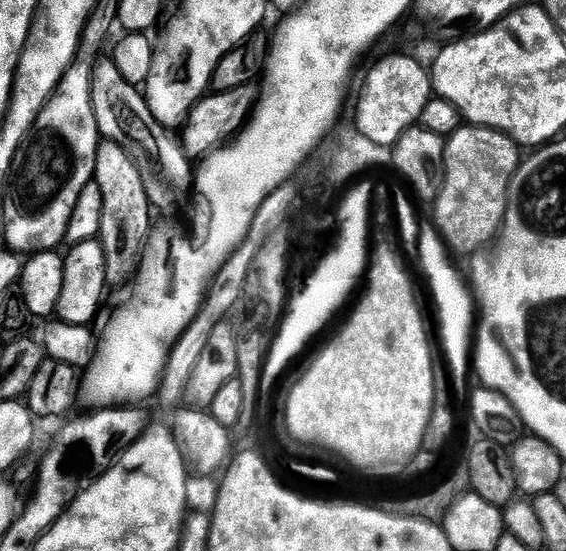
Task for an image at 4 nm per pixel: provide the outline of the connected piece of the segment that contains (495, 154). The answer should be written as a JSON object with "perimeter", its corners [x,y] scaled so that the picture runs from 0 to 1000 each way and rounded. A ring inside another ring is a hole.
{"perimeter":[[[813,229],[788,254],[776,359],[767,363],[769,405],[804,456],[839,456],[883,421],[896,394],[903,323],[920,294],[908,252],[867,230]]]}

